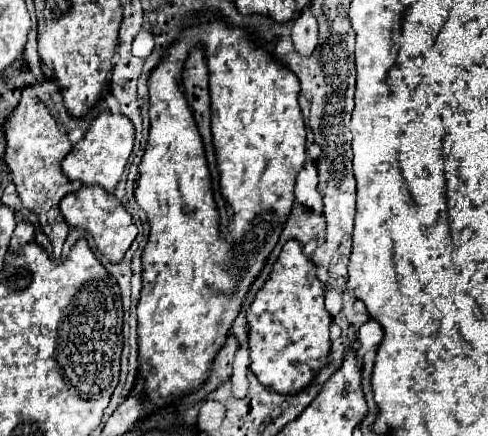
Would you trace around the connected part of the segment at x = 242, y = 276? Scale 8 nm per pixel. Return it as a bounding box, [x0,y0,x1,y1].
[136,17,306,407]

